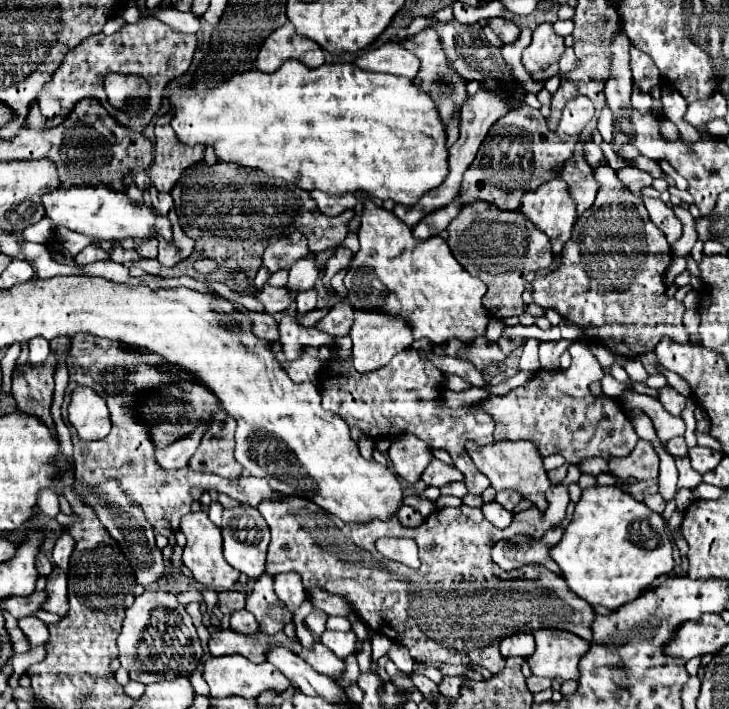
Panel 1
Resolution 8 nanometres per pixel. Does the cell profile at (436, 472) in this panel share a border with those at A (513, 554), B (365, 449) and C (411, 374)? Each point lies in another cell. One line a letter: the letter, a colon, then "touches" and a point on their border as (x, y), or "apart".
A: apart
B: apart
C: touches (459, 472)

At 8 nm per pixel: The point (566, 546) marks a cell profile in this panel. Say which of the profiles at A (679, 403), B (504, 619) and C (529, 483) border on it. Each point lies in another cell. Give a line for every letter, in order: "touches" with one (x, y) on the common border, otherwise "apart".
A: apart
B: touches (575, 593)
C: apart

